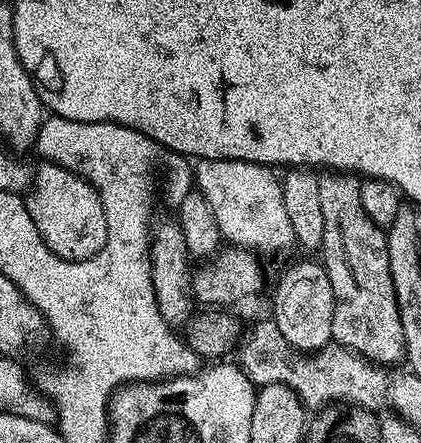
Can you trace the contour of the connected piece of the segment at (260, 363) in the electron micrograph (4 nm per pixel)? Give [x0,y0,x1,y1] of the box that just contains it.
[240,319,342,405]

